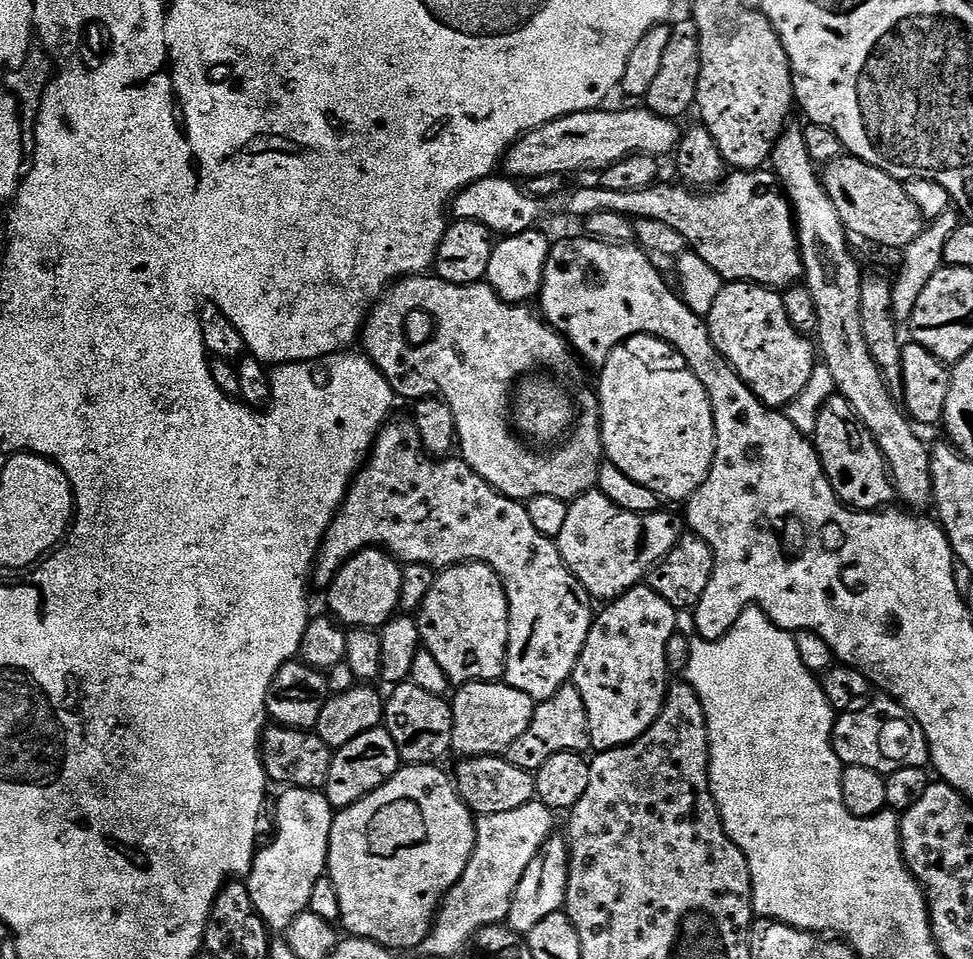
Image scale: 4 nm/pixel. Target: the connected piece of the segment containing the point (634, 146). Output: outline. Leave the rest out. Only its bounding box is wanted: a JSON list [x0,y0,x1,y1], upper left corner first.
[503,107,681,182]

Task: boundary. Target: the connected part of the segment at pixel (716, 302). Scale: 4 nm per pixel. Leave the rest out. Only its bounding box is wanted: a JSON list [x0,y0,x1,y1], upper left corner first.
[706,282,818,410]

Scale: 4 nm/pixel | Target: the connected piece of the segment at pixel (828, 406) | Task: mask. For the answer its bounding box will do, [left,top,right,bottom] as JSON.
[814,394,893,512]

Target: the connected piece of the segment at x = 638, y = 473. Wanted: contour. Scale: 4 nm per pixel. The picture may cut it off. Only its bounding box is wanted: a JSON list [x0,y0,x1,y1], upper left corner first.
[595,336,716,501]

